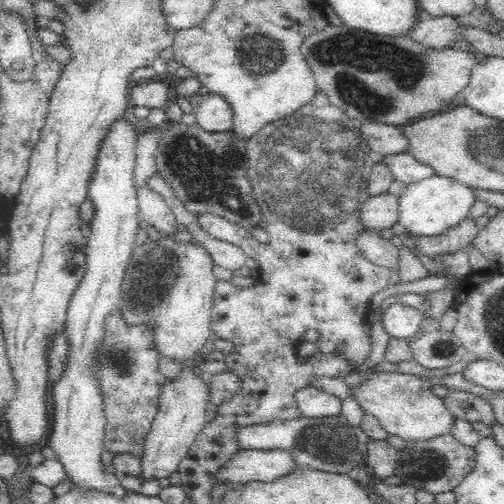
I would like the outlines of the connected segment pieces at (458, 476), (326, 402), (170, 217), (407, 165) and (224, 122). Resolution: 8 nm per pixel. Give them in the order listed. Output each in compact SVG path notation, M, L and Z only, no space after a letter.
M444 432L433 438L408 440L406 447L402 448L400 452L403 454L398 456L396 467L390 472L391 478L385 482L414 488L416 494L420 490L426 490L434 497L437 494L454 492L464 482L464 478L475 469L476 458L478 458L476 447L460 443L450 432Z
M306 386L297 390L295 401L301 416L318 418L341 415L342 399L335 394L322 392L316 387Z
M142 187L137 190L138 215L145 225L151 224L159 230L159 233L173 234L175 217L172 209L164 200L164 197L150 187Z
M406 150L394 154L386 154L382 161L378 163L382 163L388 168L394 180L404 182L406 185L434 175L432 169L418 163Z
M208 93L194 109L195 123L206 132L228 132L232 128L232 109L222 96Z

